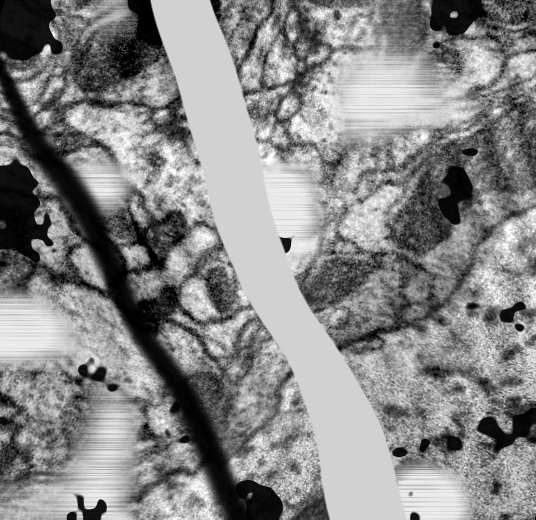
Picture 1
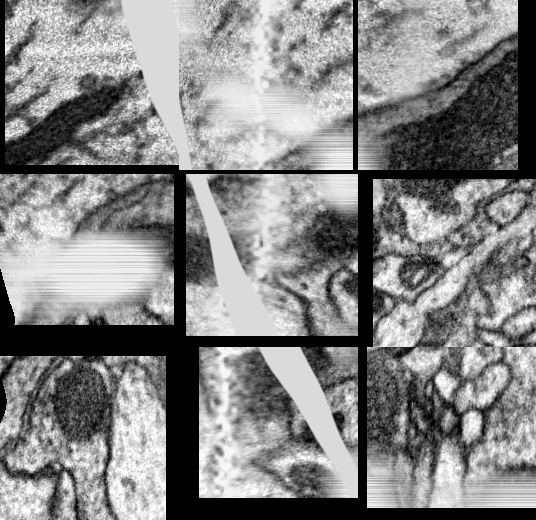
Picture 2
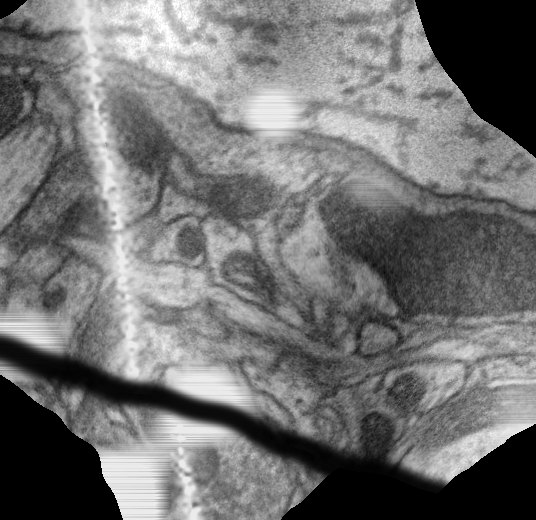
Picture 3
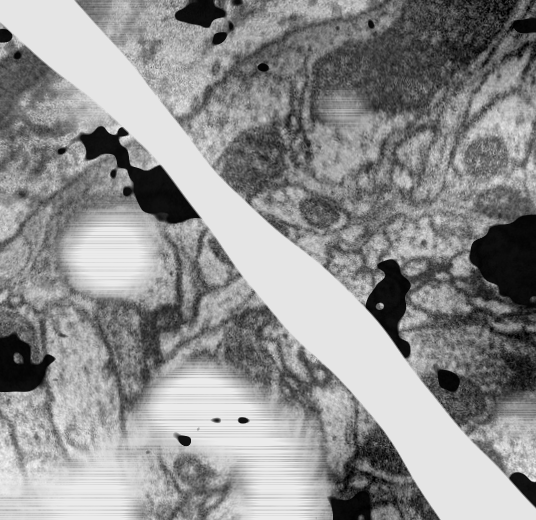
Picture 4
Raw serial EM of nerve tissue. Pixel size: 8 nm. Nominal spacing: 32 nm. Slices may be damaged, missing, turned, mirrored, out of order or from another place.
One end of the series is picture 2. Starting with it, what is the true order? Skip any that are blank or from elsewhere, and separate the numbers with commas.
2, 3, 4, 1

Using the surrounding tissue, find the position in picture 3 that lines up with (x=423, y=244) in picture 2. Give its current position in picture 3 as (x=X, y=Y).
(x=285, y=270)

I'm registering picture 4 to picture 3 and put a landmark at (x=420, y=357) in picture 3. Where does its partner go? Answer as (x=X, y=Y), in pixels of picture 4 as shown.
(x=469, y=125)

